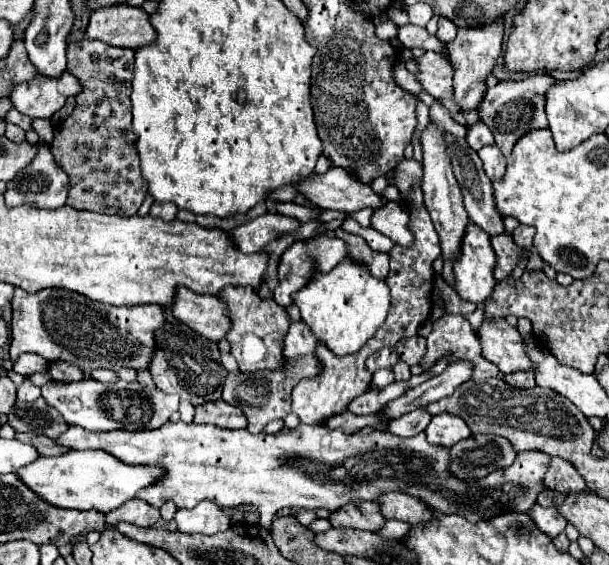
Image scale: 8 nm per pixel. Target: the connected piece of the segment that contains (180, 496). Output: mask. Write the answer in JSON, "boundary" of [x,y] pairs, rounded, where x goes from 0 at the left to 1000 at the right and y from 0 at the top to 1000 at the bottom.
{"boundary":[[[274,747],[268,758],[261,761],[232,761],[232,765],[209,765],[209,761],[189,761],[189,765],[176,765],[176,768],[163,768],[163,765],[143,765],[136,761],[133,754],[113,754],[113,761],[94,775],[97,786],[110,789],[110,793],[120,793],[120,796],[143,796],[143,793],[163,793],[163,796],[172,796],[179,804],[186,804],[189,811],[195,811],[199,818],[205,821],[268,821],[274,828],[274,846],[268,846],[268,853],[258,853],[255,860],[241,864],[241,867],[232,867],[228,871],[228,881],[245,888],[248,896],[255,899],[264,899],[271,885],[284,885],[291,892],[291,899],[320,899],[330,885],[350,885],[356,888],[360,896],[366,899],[379,899],[379,896],[396,896],[396,892],[412,892],[419,899],[425,899],[425,927],[429,931],[445,931],[445,917],[455,910],[455,903],[461,899],[501,899],[501,903],[540,903],[540,906],[550,906],[557,903],[560,896],[567,892],[589,892],[589,888],[616,888],[622,878],[629,878],[632,871],[665,871],[672,878],[681,878],[695,888],[701,888],[714,906],[721,910],[750,910],[750,913],[760,913],[764,920],[770,924],[790,924],[790,920],[806,920],[810,913],[816,910],[833,910],[833,906],[869,906],[878,892],[882,892],[882,878],[895,867],[892,860],[892,846],[895,846],[895,835],[901,828],[901,814],[905,807],[901,804],[892,804],[885,796],[865,796],[865,800],[852,800],[849,804],[849,814],[826,828],[826,832],[813,832],[806,835],[803,842],[796,846],[787,846],[787,850],[777,850],[777,846],[750,846],[737,825],[741,825],[741,804],[737,804],[737,793],[731,789],[714,789],[714,786],[704,786],[698,768],[685,768],[685,772],[675,772],[675,775],[655,775],[642,765],[629,765],[629,761],[589,761],[589,768],[567,768],[560,761],[540,761],[540,758],[514,758],[514,754],[498,754],[491,750],[484,761],[475,761],[475,758],[465,758],[458,768],[412,768],[409,761],[373,761],[373,758],[360,758],[360,754],[346,754],[346,750],[304,750],[304,747]]]}

